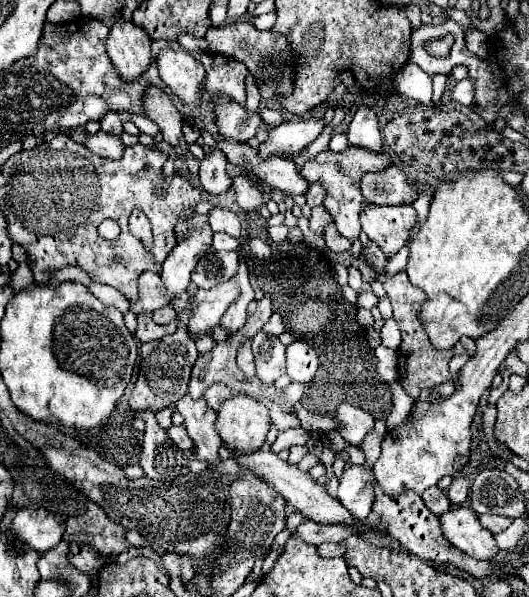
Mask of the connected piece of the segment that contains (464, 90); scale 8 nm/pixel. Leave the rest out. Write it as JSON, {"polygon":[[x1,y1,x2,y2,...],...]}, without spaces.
{"polygon":[[465,77,463,81,459,81,455,87,453,87,453,101,459,101,463,103,465,107,471,107,473,103,473,97,475,97,475,83,471,77]]}

